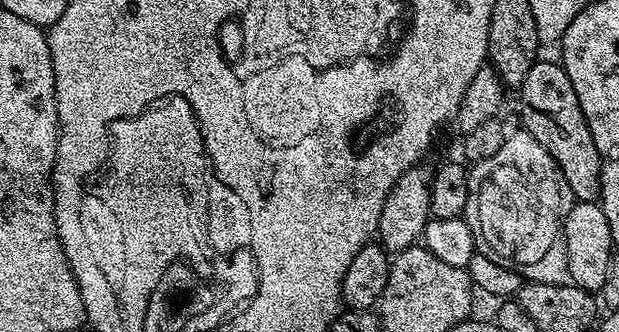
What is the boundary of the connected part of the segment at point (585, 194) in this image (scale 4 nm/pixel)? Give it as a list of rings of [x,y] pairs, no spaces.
[[[538,59],[531,70],[524,76],[524,81],[520,86],[522,93],[522,125],[521,128],[525,132],[532,135],[532,139],[536,139],[536,143],[540,143],[540,147],[544,147],[544,151],[548,151],[548,155],[552,155],[552,159],[556,159],[556,163],[560,167],[560,171],[564,171],[564,179],[568,179],[568,187],[572,187],[572,195],[575,202],[580,201],[598,201],[602,195],[602,160],[600,159],[600,151],[596,151],[596,139],[592,139],[592,131],[588,131],[588,123],[584,111],[580,111],[580,99],[576,99],[576,91],[572,87],[572,79],[568,79],[566,68],[563,67],[557,60],[544,61]]]

